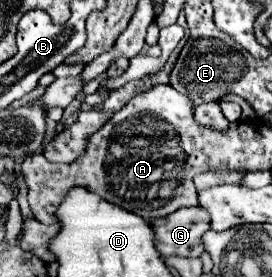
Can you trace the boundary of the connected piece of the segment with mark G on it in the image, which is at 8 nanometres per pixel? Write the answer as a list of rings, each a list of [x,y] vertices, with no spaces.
[[[181,208],[167,218],[149,220],[157,234],[157,250],[163,258],[197,258],[203,254],[201,236],[209,230],[209,216],[203,208]]]

